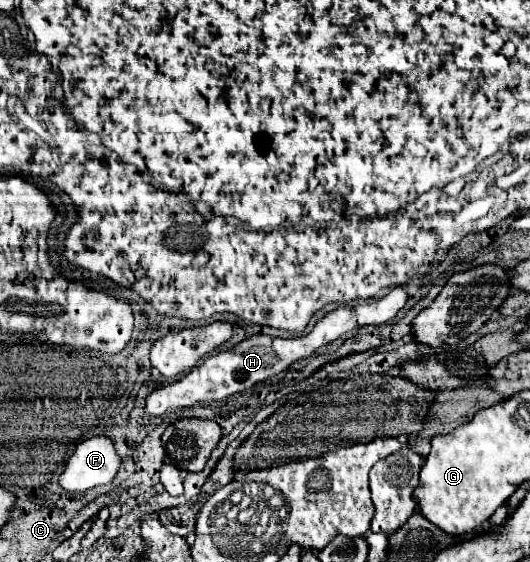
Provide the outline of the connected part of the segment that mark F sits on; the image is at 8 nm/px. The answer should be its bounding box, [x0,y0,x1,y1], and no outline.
[60,435,122,493]

